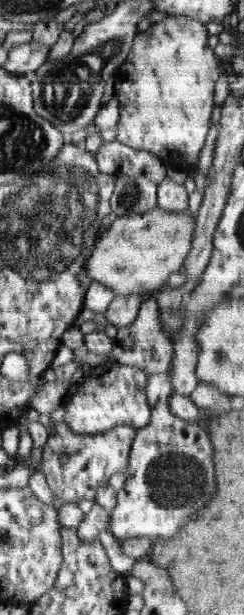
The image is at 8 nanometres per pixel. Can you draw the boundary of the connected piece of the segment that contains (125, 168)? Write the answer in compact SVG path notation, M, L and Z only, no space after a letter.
M117 138L102 144L96 158L99 169L117 180L126 176L147 176L159 185L168 176L167 166L158 155L131 148Z

